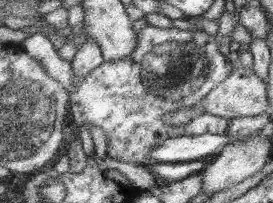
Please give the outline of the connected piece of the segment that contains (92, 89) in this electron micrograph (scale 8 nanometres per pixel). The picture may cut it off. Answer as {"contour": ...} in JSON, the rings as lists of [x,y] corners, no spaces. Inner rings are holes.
{"contour":[[[148,24],[137,31],[136,49],[130,57],[122,61],[106,61],[94,69],[78,84],[72,82],[74,72],[72,63],[62,60],[59,51],[54,49],[50,39],[44,33],[32,33],[24,39],[20,48],[27,55],[34,56],[46,68],[52,77],[59,81],[67,91],[71,92],[72,120],[80,127],[84,124],[96,126],[106,136],[106,153],[124,163],[147,164],[152,163],[151,151],[162,142],[181,136],[200,136],[205,134],[222,135],[230,126],[230,119],[224,119],[211,114],[198,114],[192,122],[182,126],[168,126],[168,115],[179,109],[192,109],[198,107],[202,101],[211,94],[220,83],[223,83],[232,74],[232,67],[228,59],[218,51],[218,43],[212,35],[205,31],[178,29],[176,27],[160,28]]]}

